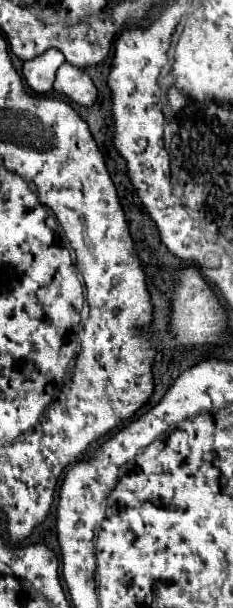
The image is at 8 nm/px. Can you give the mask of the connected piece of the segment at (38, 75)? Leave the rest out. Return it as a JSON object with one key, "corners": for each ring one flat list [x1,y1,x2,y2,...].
{"corners":[[48,49,46,53,42,53,42,57,34,57,26,61,22,73,26,77,28,87,36,93,50,91,54,83,54,75,64,61,66,59,62,57,62,53,58,53,58,49]]}

